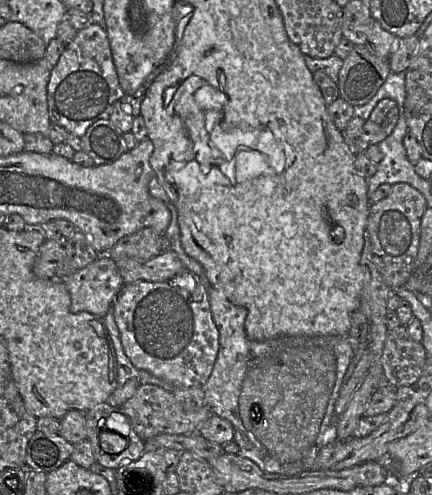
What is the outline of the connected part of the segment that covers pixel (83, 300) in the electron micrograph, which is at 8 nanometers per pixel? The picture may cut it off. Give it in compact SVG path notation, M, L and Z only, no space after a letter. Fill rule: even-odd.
M100 255L89 265L60 276L70 295L70 312L88 312L103 319L123 287L116 263Z

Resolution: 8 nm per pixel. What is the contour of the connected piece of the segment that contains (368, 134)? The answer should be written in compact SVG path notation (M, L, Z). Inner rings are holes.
M384 98L372 110L366 120L361 135L350 141L353 153L366 152L370 145L378 145L394 130L399 119L397 103L390 98Z

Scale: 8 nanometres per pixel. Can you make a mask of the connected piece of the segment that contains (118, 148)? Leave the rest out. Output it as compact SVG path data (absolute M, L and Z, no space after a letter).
M109 119L93 123L80 139L82 151L96 166L111 164L126 152L123 134Z

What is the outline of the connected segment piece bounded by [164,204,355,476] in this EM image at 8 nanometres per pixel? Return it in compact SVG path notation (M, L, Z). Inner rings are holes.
M166 204L171 213L171 220L164 232L164 239L166 241L166 248L174 252L180 261L183 263L184 268L195 273L201 280L203 286L205 287L209 302L210 308L213 316L213 320L219 331L219 350L217 358L215 360L212 372L202 386L202 390L205 396L205 404L207 405L214 415L227 419L234 428L234 439L233 441L239 446L239 456L248 458L253 461L263 472L281 474L286 476L299 475L304 471L309 471L312 469L312 466L315 462L315 459L318 455L319 450L325 444L325 433L328 428L335 423L335 414L334 408L336 401L339 397L340 388L342 385L343 378L348 370L348 367L355 355L355 350L352 347L352 343L347 336L307 336L300 338L293 337L276 337L268 340L256 341L251 340L247 337L245 332L245 320L247 317L247 309L243 306L234 305L231 303L225 296L225 294L218 288L215 288L208 281L204 269L199 262L189 257L182 248L180 242L180 230L178 225L178 215L177 210L172 204Z

